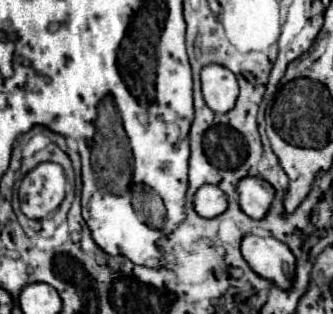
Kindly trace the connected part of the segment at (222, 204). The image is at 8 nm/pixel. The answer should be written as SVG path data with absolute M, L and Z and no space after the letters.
M202 186L194 196L194 210L202 218L214 218L222 214L228 206L226 194L218 186Z

